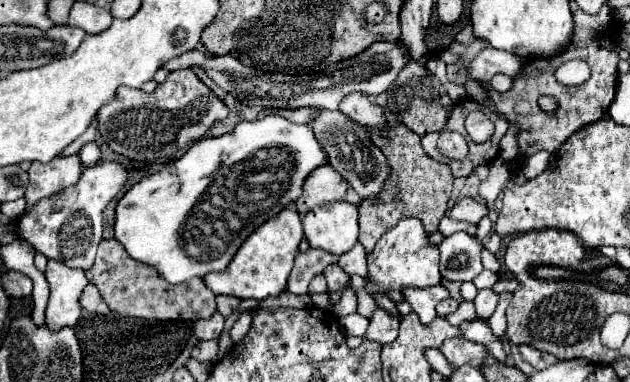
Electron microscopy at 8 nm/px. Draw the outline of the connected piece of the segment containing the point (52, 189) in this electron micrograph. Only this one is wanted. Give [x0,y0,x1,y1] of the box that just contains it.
[25,156,81,208]

